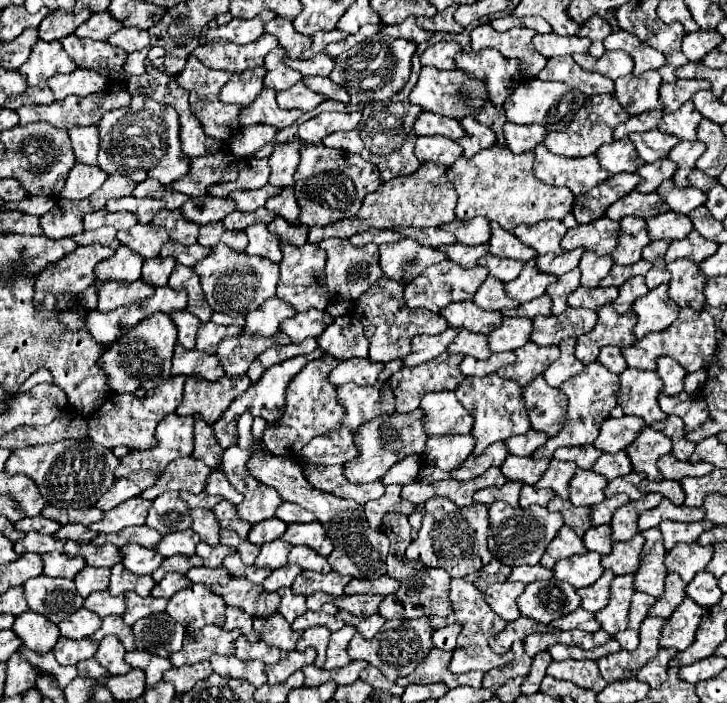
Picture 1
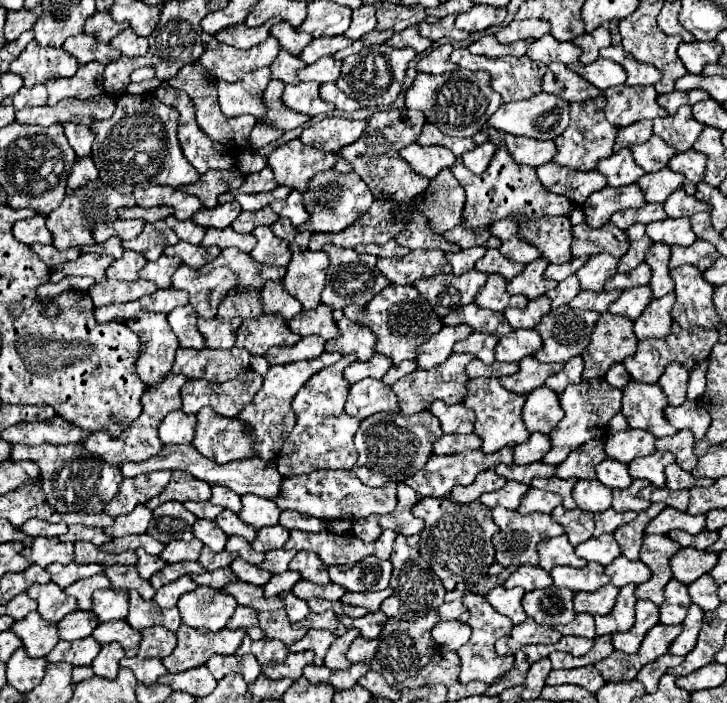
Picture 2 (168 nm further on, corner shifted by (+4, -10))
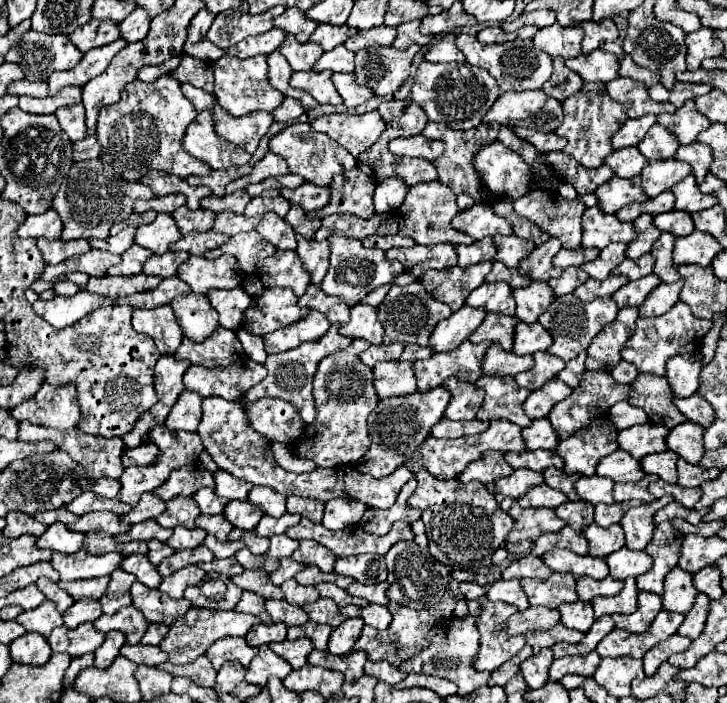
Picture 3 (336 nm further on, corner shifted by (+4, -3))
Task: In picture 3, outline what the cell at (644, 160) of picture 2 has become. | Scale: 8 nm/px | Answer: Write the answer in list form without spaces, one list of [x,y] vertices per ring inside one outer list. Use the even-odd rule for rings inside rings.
[[[656,123],[646,133],[644,141],[640,141],[638,149],[648,161],[652,161],[652,159],[672,159],[676,149],[678,149],[678,145],[680,145],[678,139],[670,131],[666,131],[662,125]]]

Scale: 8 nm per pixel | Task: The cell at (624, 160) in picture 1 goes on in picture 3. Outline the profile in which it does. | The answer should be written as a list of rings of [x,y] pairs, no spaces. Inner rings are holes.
[[[624,147],[618,151],[612,151],[606,157],[606,165],[614,171],[618,177],[636,177],[640,175],[642,167],[646,165],[646,157],[638,153],[636,147]]]

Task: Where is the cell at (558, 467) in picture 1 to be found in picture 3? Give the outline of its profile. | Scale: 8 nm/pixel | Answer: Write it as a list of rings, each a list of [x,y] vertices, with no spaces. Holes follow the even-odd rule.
[[[556,467],[544,469],[542,475],[544,475],[544,481],[546,481],[550,487],[562,491],[570,501],[578,501],[578,493],[574,491],[574,481],[576,481],[580,475],[566,475],[564,471],[560,471],[560,469],[556,469]]]

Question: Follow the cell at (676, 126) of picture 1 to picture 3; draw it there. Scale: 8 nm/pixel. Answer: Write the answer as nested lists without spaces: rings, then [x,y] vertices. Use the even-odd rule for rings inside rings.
[[[692,99],[686,101],[674,113],[662,113],[662,115],[658,115],[658,123],[664,125],[670,133],[674,133],[680,145],[694,143],[696,135],[710,125],[710,121],[696,111]]]

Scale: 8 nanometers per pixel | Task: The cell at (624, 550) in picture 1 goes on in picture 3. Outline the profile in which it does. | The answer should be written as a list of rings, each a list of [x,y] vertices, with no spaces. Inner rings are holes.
[[[626,547],[610,553],[606,563],[610,567],[610,575],[622,581],[628,577],[640,577],[652,569],[652,557],[648,557],[644,551],[630,551]]]

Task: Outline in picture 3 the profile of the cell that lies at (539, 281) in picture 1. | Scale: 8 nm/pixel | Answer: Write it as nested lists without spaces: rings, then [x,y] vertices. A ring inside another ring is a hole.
[[[550,237],[544,245],[536,247],[524,261],[520,261],[518,271],[530,277],[530,281],[550,281],[552,277],[560,277],[560,269],[552,265],[552,257],[560,251],[560,241]]]

